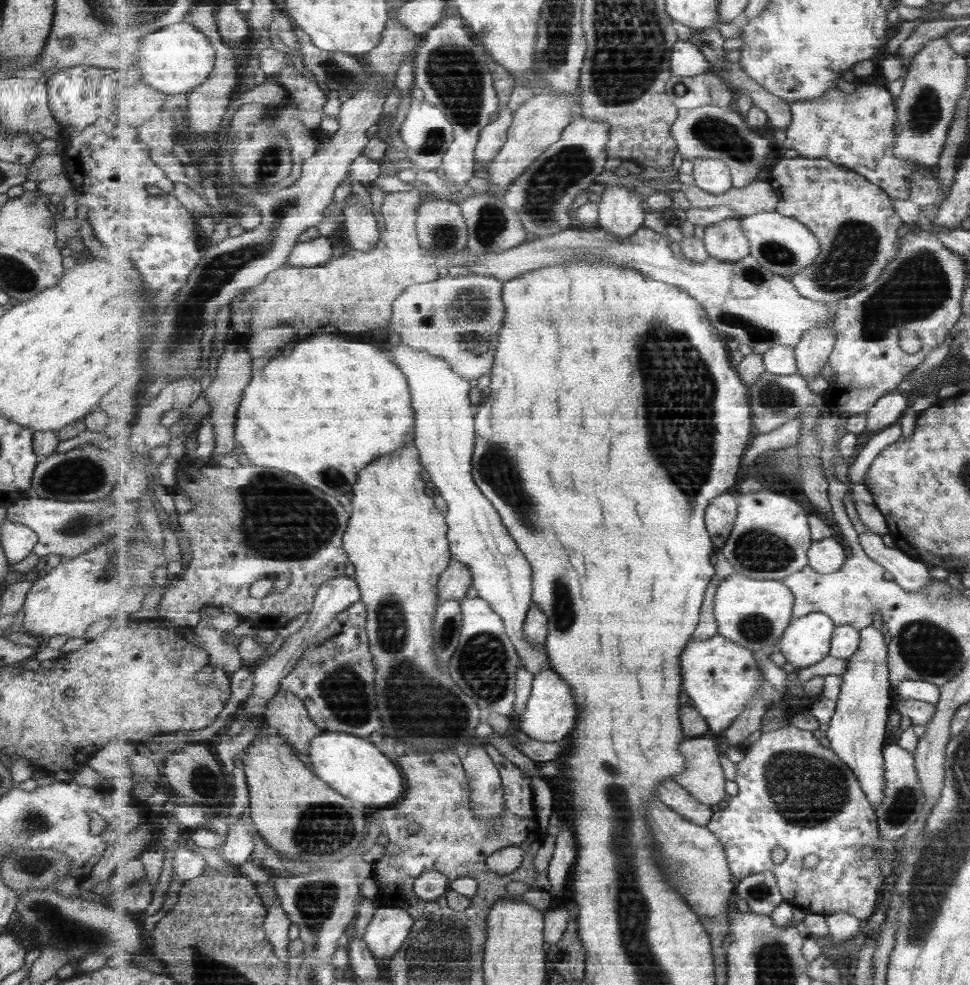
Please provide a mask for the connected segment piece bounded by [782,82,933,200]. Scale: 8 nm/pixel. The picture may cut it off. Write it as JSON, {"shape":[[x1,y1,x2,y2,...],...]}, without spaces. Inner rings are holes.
{"shape":[[856,82,855,93,846,94,836,87,821,99,795,102,791,106,791,126,787,128,782,146,796,150,801,157,831,160,878,184,891,198,908,200,907,177,913,173,933,174,933,171,901,160,895,154,895,123,898,119,895,102,887,87,862,82]]}

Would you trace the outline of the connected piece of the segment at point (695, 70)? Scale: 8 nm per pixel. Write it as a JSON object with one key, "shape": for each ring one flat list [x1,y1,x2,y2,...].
{"shape":[[679,40,673,49,671,70,674,75,694,77,711,70,712,64,702,49,691,44,689,40]]}

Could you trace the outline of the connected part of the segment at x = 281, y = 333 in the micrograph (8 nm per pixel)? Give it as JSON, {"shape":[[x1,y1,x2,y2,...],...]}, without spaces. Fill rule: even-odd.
{"shape":[[283,325,272,329,263,329,255,331,247,342,247,349,252,358,258,358,267,354,270,359,287,344,293,342,293,338,289,338,291,334,295,334,292,326]]}

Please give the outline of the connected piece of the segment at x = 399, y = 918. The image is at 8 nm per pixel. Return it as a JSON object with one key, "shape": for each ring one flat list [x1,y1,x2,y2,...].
{"shape":[[382,905,377,909,363,936,377,963,388,962,397,954,415,921,404,908]]}

